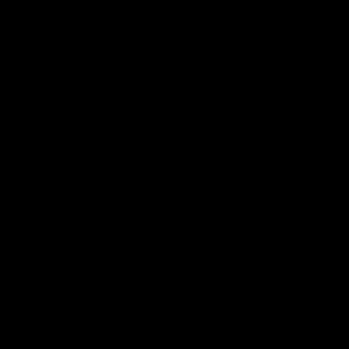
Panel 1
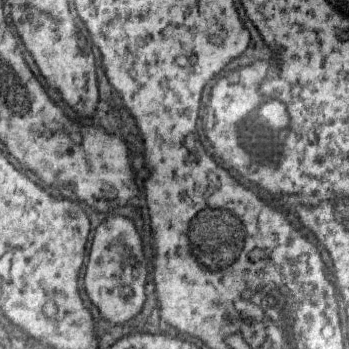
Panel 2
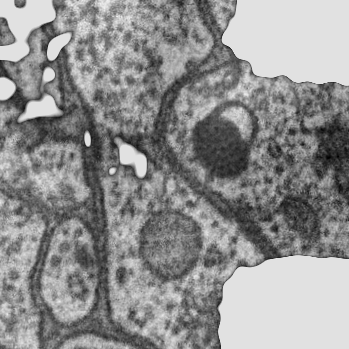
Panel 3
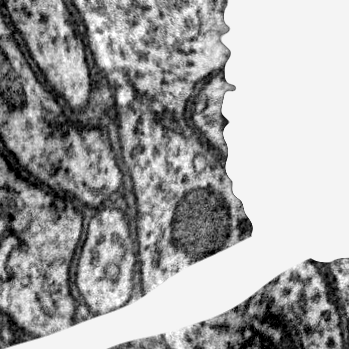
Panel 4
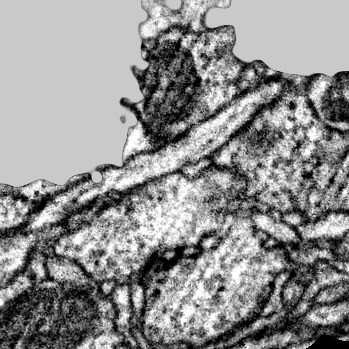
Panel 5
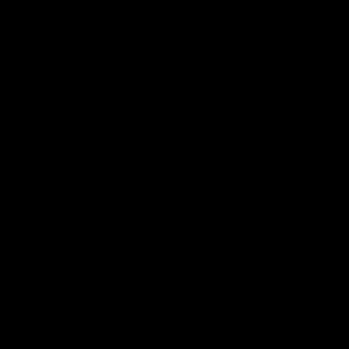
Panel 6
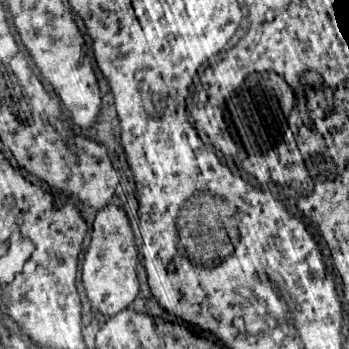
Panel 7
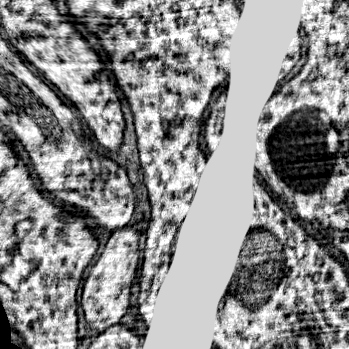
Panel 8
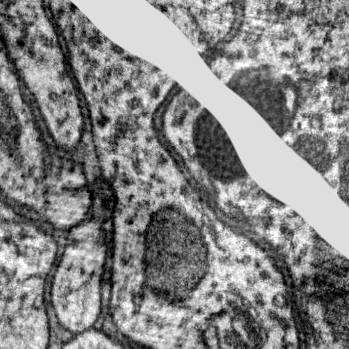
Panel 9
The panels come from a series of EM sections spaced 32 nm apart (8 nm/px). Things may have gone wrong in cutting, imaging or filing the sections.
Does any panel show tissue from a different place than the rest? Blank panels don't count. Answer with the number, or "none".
5

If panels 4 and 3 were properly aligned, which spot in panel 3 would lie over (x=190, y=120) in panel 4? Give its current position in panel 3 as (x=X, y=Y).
(x=160, y=143)

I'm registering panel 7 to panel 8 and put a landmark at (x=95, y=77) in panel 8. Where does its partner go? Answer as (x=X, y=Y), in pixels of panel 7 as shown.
(x=79, y=64)

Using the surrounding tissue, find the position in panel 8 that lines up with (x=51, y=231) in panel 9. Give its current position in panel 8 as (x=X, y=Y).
(x=93, y=234)

